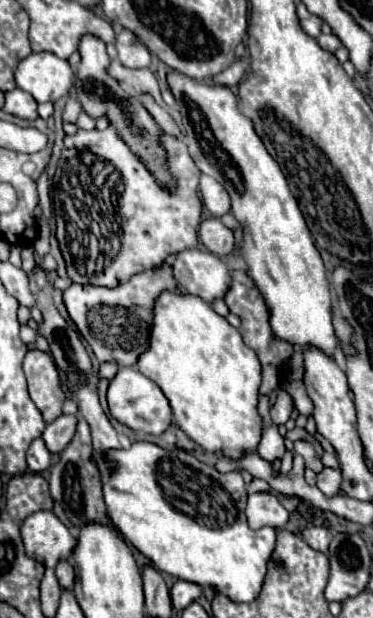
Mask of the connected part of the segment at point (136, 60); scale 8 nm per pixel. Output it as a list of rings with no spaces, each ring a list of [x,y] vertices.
[[[124,29],[116,37],[116,49],[118,49],[118,61],[128,69],[140,69],[140,67],[150,65],[148,49],[144,45],[140,45],[136,35],[130,33],[128,29]]]

